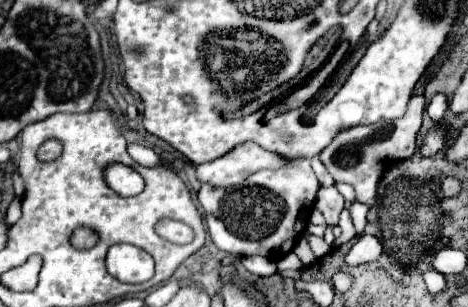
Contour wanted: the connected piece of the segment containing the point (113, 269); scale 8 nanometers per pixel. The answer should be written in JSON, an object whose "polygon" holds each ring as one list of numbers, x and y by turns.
{"polygon":[[130,244,110,246,110,276,120,282,138,284,150,280,154,274,154,260,148,252]]}

